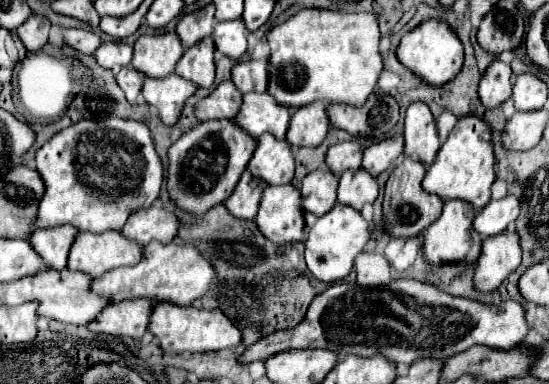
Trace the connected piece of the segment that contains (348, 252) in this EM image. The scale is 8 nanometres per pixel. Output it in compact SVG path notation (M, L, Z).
M334 205L332 211L328 211L316 221L316 225L308 231L308 239L304 241L304 259L310 273L324 283L342 281L344 277L348 277L356 255L360 255L362 247L370 241L368 227L370 223L356 209L348 205Z

